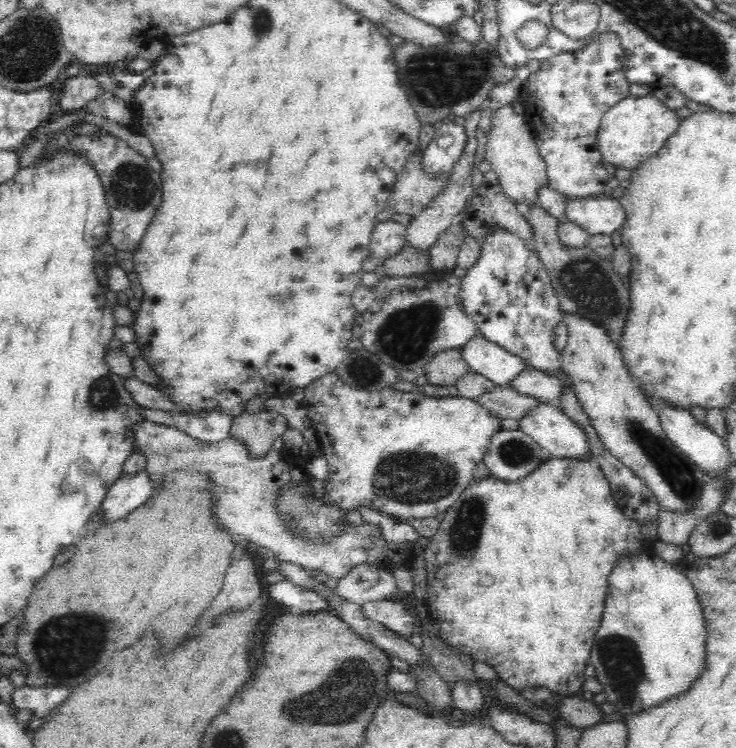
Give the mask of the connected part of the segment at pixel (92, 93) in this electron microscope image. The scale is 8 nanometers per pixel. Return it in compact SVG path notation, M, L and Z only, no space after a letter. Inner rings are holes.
M77 74L61 82L59 90L59 106L64 113L69 113L86 107L86 102L94 100L100 94L102 87L94 77Z

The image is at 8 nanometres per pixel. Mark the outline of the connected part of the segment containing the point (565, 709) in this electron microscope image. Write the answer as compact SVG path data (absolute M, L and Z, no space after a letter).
M577 696L564 698L560 702L559 711L565 721L579 729L587 729L604 722L604 713L599 705L596 706L592 700L582 700Z

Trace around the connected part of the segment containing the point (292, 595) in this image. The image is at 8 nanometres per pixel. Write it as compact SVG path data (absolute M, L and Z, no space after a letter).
M288 580L269 584L267 592L272 602L284 604L288 608L296 608L296 610L304 610L304 612L308 612L308 610L332 612L333 610L327 596L318 594L310 588L292 584Z

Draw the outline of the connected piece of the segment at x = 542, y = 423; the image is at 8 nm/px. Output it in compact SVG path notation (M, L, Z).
M542 403L534 410L526 413L520 420L518 428L525 432L532 440L535 440L550 456L559 459L580 459L593 461L591 446L583 428L576 424L569 416L554 403Z

